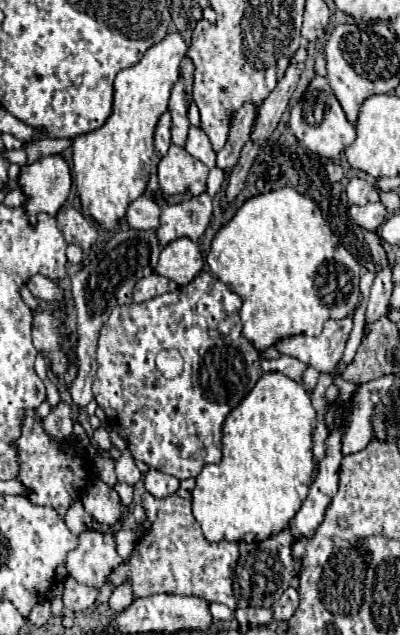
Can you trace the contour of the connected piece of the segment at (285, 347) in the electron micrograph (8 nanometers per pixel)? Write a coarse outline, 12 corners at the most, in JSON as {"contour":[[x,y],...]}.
{"contour":[[352,317],[328,319],[318,337],[292,335],[274,347],[320,373],[340,361]]}

